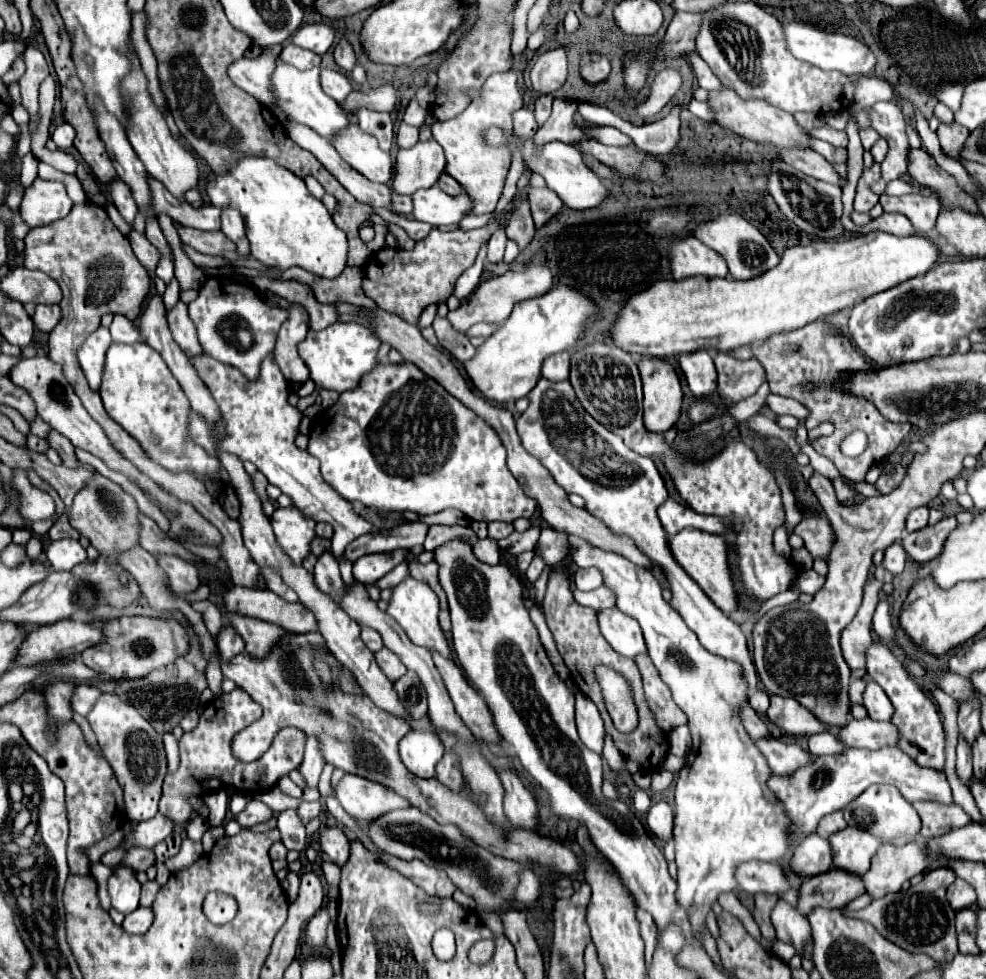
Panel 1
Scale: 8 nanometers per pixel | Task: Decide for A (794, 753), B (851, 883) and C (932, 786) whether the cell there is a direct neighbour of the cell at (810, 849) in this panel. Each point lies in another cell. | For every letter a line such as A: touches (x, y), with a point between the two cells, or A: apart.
A: apart
B: touches (819, 873)
C: touches (804, 837)

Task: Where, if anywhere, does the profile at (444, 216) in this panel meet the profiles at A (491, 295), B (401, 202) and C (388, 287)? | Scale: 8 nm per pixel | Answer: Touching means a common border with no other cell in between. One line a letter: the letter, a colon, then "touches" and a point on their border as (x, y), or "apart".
A: apart
B: touches (411, 205)
C: touches (443, 226)

